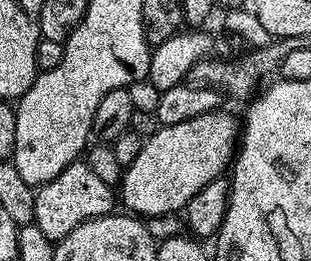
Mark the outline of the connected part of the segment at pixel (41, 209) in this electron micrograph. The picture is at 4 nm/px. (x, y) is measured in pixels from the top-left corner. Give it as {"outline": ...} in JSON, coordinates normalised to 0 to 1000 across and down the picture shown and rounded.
{"outline":[[[248,621],[212,636],[186,682],[161,697],[125,709],[113,724],[109,759],[109,851],[135,897],[167,923],[186,923],[212,912],[238,866],[264,866],[289,835],[350,824],[363,808],[360,751],[367,766],[363,709],[322,693],[302,670],[302,651],[277,621]]]}

